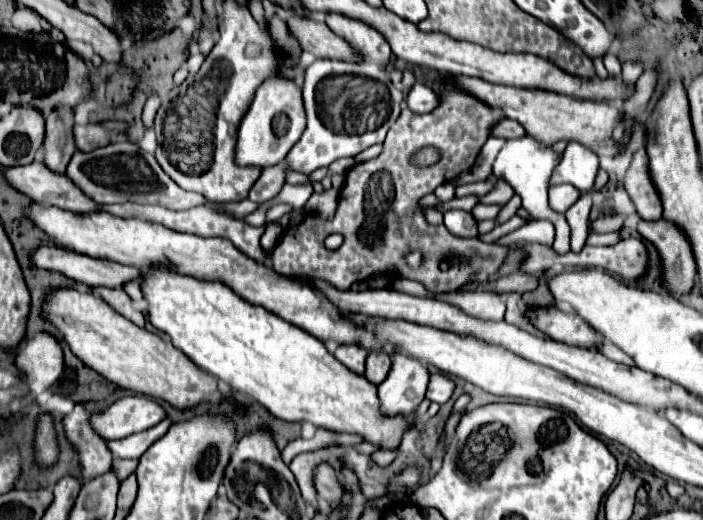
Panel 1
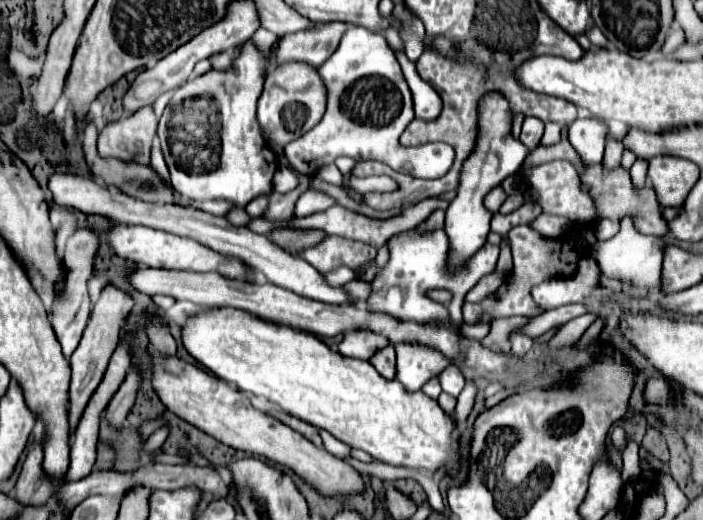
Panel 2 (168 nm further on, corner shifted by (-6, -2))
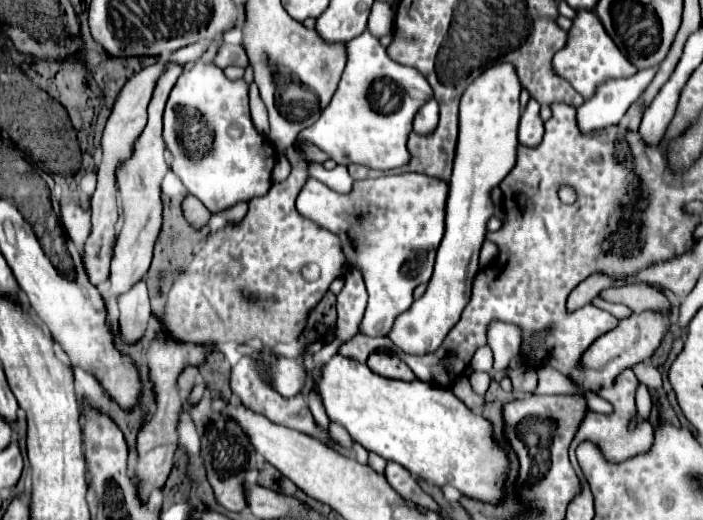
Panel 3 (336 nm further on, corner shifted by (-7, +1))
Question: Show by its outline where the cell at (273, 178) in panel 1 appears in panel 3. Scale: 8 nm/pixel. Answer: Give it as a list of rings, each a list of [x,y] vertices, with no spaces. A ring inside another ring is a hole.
[[[235,203],[233,207],[227,207],[225,211],[219,211],[219,215],[225,219],[225,223],[239,223],[247,213],[247,203]]]

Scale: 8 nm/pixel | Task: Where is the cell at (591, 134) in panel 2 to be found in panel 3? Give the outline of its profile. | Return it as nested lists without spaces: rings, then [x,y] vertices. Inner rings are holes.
[[[643,69],[629,79],[609,79],[593,93],[593,99],[577,109],[577,123],[581,131],[597,131],[605,125],[617,125],[627,113],[629,105],[641,97],[657,69]]]

